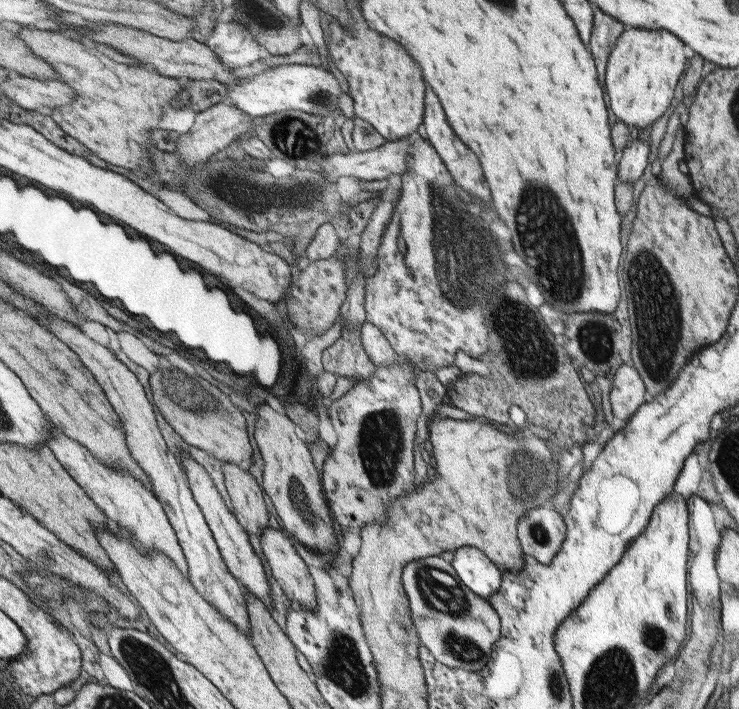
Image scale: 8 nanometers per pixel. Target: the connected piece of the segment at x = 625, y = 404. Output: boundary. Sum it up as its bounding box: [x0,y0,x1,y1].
[609,364,646,419]

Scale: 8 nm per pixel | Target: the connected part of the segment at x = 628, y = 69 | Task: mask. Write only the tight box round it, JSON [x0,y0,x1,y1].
[603,28,685,128]

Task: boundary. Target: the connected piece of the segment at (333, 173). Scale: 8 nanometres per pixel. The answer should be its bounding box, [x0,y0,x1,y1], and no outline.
[319,138,410,182]

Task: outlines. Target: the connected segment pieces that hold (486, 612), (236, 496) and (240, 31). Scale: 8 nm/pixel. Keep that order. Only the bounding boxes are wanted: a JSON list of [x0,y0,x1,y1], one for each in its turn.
[[402,556,501,672],[222,463,267,535],[203,21,270,69]]

